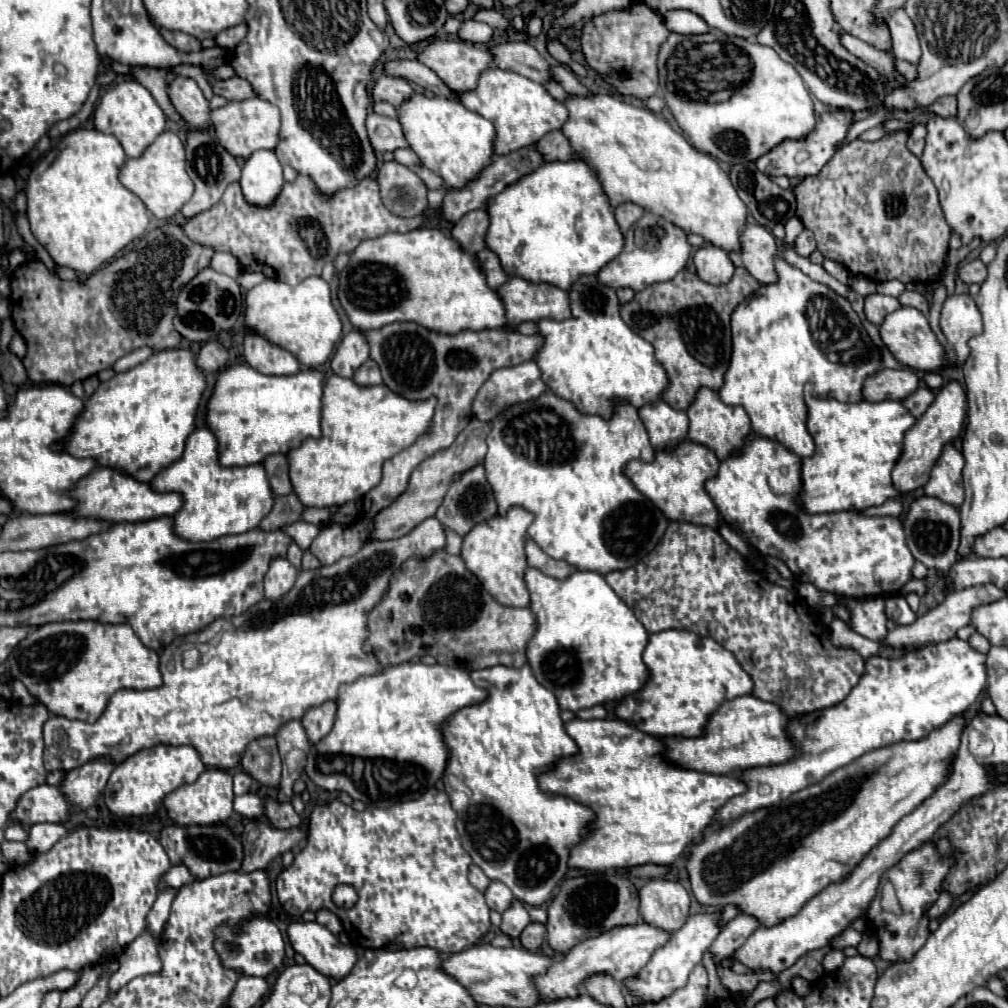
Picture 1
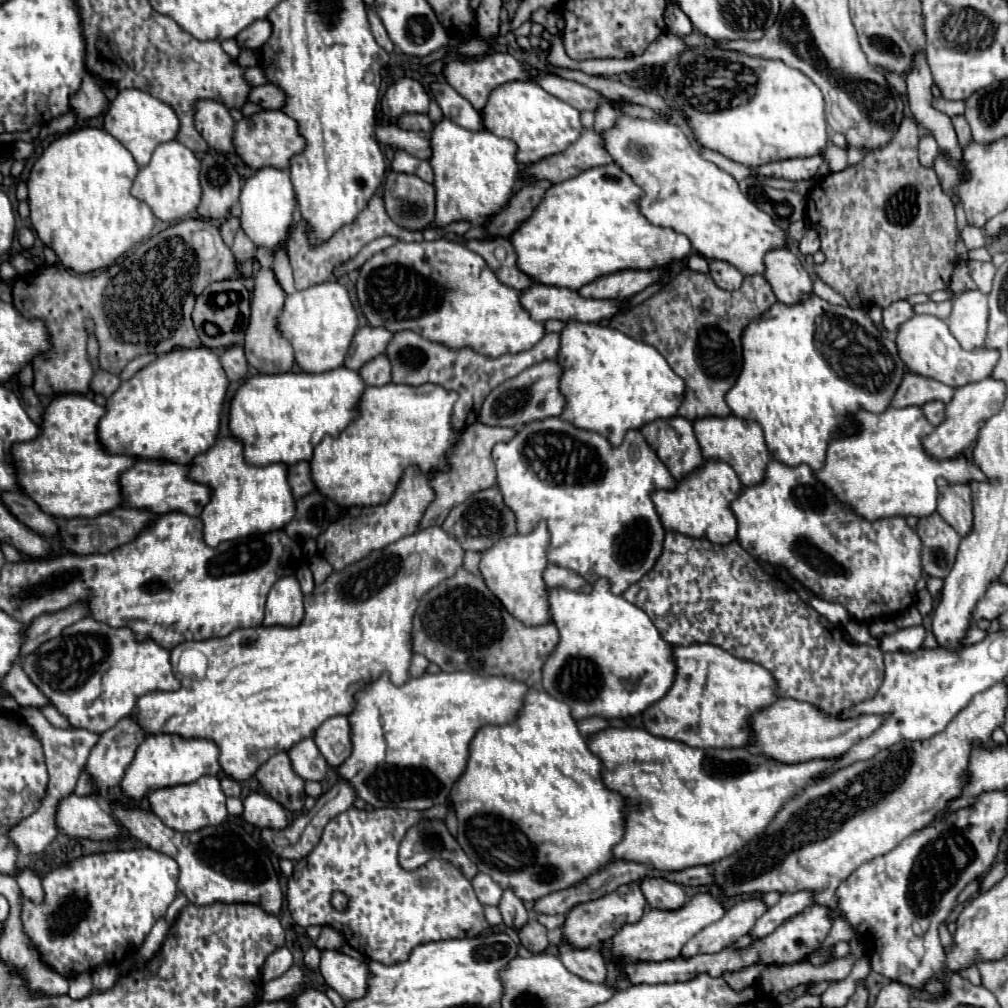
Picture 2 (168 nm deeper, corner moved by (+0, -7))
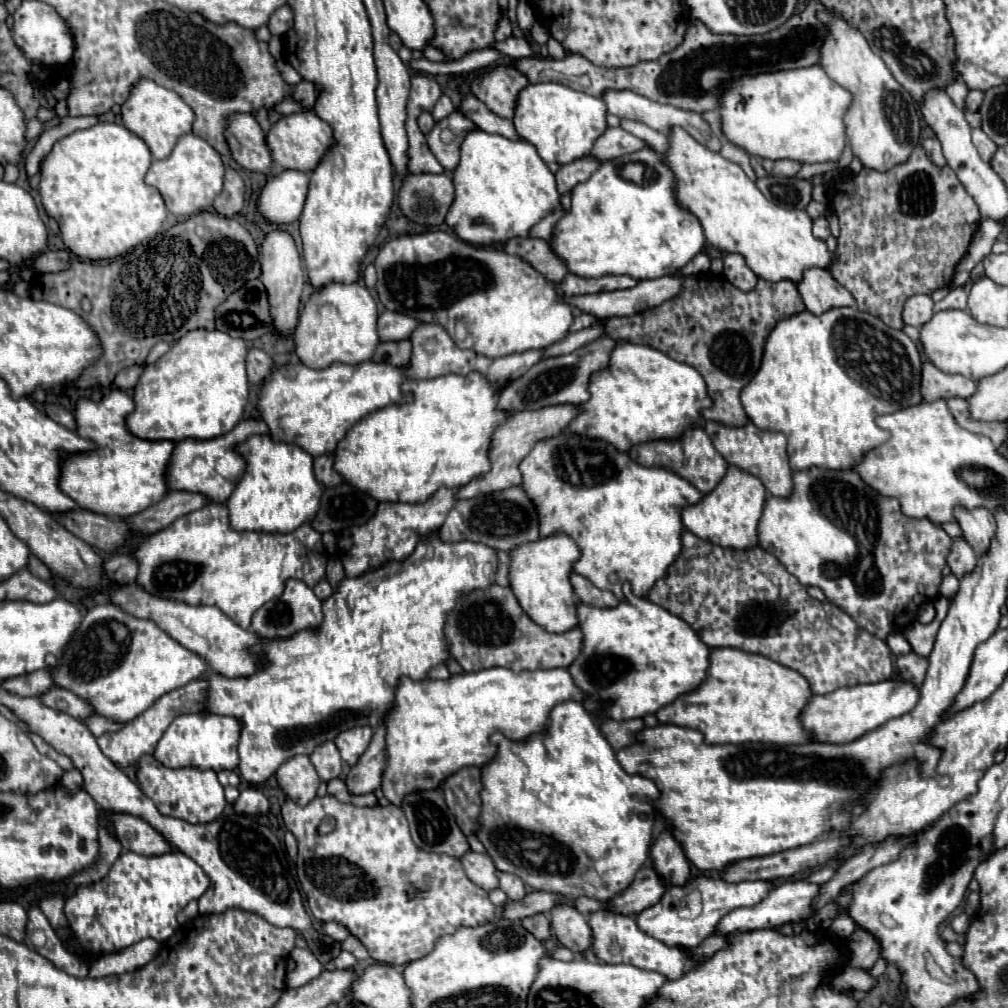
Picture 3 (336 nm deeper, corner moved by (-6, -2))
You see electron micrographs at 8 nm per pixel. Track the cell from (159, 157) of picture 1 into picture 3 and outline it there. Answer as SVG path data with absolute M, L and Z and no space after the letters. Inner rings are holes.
M185 134L177 140L169 158L155 160L151 164L145 182L161 192L167 210L171 214L191 216L201 210L209 210L213 206L213 198L223 190L223 176L225 176L225 166L221 154L201 136Z

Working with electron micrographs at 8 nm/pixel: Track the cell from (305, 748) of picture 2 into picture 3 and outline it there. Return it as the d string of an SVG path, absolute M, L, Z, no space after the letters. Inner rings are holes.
M333 742L321 744L311 754L311 762L313 762L319 778L325 780L325 782L329 782L333 778L339 778L341 772L343 772L343 760L341 760L341 754L339 754L339 750Z

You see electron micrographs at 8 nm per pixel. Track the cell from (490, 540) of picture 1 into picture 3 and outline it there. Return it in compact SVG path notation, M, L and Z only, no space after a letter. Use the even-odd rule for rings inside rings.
M553 534L511 550L511 588L529 618L547 632L559 634L579 626L577 598L571 586L573 564L579 560L579 556L581 552L577 544L565 534Z

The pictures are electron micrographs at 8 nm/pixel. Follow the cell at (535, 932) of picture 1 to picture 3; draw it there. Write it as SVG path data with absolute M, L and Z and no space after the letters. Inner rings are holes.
M545 914L527 916L527 918L521 920L521 924L523 924L525 930L529 930L529 932L531 932L535 938L539 938L539 940L547 940L547 938L551 936L551 934L549 934L551 924L549 924L549 920L547 920Z

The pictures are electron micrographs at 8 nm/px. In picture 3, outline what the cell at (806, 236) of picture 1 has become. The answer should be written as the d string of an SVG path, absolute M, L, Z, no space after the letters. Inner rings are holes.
M819 216L819 218L813 222L813 234L815 234L817 238L821 238L821 240L827 240L827 238L831 236L831 232L829 232L829 222L827 222L825 216Z

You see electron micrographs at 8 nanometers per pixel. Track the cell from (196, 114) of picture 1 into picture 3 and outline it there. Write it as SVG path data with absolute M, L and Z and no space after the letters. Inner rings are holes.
M235 114L229 118L227 142L237 164L251 172L271 174L273 158L267 146L267 134L251 114Z

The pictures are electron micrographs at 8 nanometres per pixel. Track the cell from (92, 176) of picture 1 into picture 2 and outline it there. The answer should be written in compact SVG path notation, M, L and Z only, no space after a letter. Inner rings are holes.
M93 127L65 133L41 153L27 181L31 223L37 237L45 247L55 251L63 267L71 269L77 275L107 269L111 267L111 263L115 263L115 259L119 259L125 251L129 251L135 243L151 233L155 225L151 209L131 195L131 183L137 171L139 167L133 161L131 153L113 135Z

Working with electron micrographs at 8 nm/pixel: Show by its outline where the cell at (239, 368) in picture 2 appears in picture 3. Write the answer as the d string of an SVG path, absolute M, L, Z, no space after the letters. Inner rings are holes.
M251 348L247 354L247 376L251 384L263 384L273 372L275 362L259 348Z

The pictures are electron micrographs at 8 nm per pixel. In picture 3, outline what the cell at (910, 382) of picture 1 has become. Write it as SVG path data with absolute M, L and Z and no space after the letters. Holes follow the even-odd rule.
M931 362L923 364L923 378L921 378L921 394L925 402L935 402L939 398L971 398L977 392L977 382L969 380L959 374L945 374L935 368Z

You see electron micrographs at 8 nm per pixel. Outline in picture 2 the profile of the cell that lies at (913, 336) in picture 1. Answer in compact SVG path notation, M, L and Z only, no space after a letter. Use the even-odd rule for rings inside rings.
M913 315L897 331L895 343L897 343L901 361L905 361L909 371L935 379L935 381L941 381L951 387L961 387L961 385L967 385L973 381L987 379L999 359L999 353L993 349L981 347L975 351L963 351L961 345L957 343L957 339L951 335L947 323L933 315Z

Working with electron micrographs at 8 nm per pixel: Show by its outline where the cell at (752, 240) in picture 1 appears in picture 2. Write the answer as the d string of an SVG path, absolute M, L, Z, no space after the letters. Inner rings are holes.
M771 249L765 253L765 273L777 301L791 305L813 293L811 279L801 261L787 249Z

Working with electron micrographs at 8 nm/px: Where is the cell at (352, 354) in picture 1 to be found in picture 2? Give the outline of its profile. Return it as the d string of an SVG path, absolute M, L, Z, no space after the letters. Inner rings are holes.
M363 327L355 333L349 353L345 357L345 367L359 371L361 365L371 361L373 357L381 355L393 335L385 327Z

